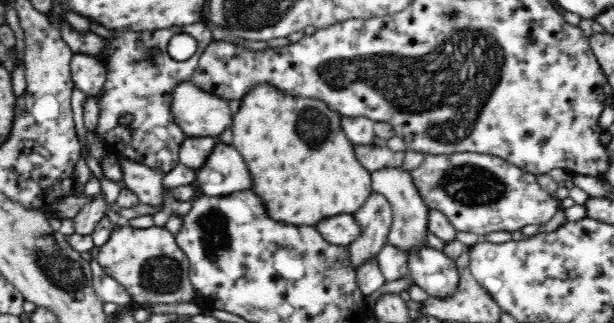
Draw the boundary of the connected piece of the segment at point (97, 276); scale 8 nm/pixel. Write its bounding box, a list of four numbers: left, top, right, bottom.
[90,250,133,306]

